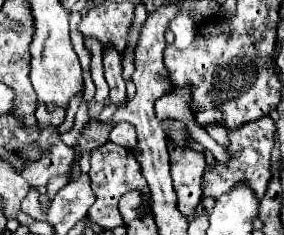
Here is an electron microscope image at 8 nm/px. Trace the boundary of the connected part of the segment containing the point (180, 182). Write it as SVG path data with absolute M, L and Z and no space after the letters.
M169 143L169 155L171 155L171 175L173 175L173 187L177 191L177 207L179 211L189 217L195 213L195 207L201 201L201 183L203 183L203 171L207 167L205 155L189 149L177 149L177 145Z

